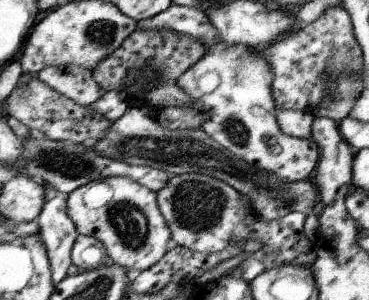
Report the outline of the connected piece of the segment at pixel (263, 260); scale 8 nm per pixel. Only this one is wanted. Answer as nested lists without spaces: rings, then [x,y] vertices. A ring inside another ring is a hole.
[[[203,173],[172,175],[155,196],[157,209],[171,232],[171,240],[190,252],[207,255],[233,247],[241,252],[245,243],[259,243],[259,248],[239,264],[246,283],[279,265],[308,268],[315,260],[317,250],[302,232],[306,217],[302,212],[291,211],[272,221],[261,219],[234,188],[218,178]]]

